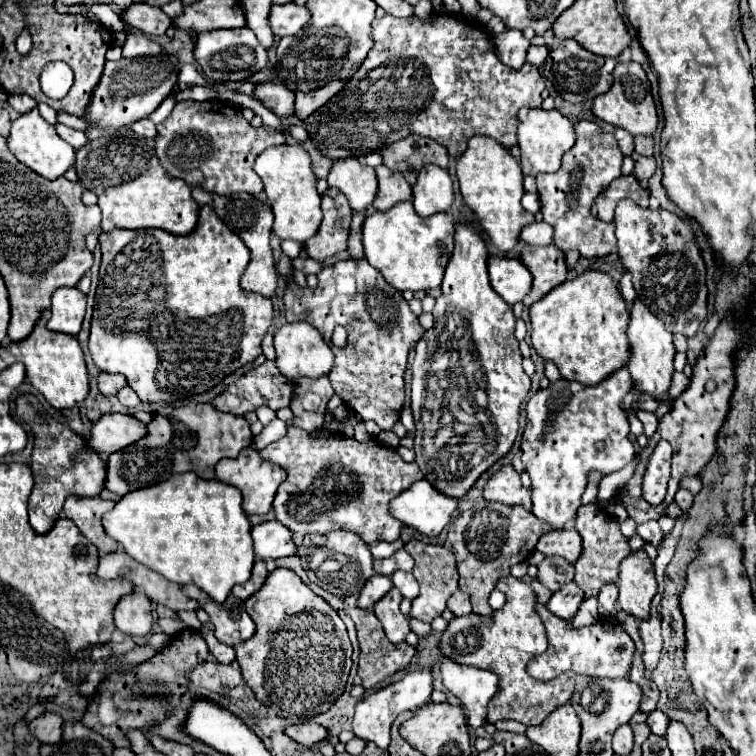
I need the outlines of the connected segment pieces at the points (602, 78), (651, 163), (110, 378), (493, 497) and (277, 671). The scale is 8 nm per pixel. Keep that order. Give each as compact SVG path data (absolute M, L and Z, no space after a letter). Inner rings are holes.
M566 39L560 41L560 45L556 49L550 51L546 63L544 63L544 77L554 85L554 89L558 91L558 95L568 101L568 103L584 103L584 101L592 101L596 99L596 95L606 93L612 87L612 71L616 67L616 59L612 57L600 57L600 55L592 55L590 51L586 51L584 47L580 47L576 41ZM590 63L597 63L598 69L590 69Z
M632 153L630 157L634 161L634 177L638 181L648 181L656 171L656 159L654 157L642 157L638 153Z
M102 373L98 377L98 387L102 391L102 395L110 397L110 395L116 395L122 387L126 387L128 381L124 375L112 375L112 373Z
M512 465L500 469L484 489L486 501L500 501L504 505L522 505L528 511L532 509L530 489L526 489L520 481L520 473L514 471Z
M276 569L268 575L264 587L256 591L246 601L246 611L256 623L256 633L252 639L236 645L236 661L240 663L242 677L246 685L254 691L256 699L274 709L278 717L308 721L320 713L326 713L338 697L344 693L350 665L352 665L352 645L346 633L346 625L338 617L338 613L318 595L312 593L302 579L290 569Z

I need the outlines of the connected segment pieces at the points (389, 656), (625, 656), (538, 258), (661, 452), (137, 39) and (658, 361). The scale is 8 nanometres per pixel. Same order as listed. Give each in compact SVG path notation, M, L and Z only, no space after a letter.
M354 607L354 609L346 609L346 613L352 617L352 621L356 625L356 631L358 631L358 641L360 641L360 667L358 667L358 675L362 679L364 689L372 689L374 685L378 685L386 677L394 675L400 667L408 665L408 661L412 659L416 649L412 645L408 645L408 643L400 643L400 645L390 643L388 637L384 635L382 625L378 623L376 615L370 609Z
M540 602L536 603L536 611L544 623L548 637L548 649L536 659L532 659L526 667L528 675L532 675L536 681L546 683L566 671L574 671L578 675L610 677L610 679L628 677L628 671L632 667L634 643L620 623L614 621L612 625L606 625L604 621L596 621L588 627L572 627L568 621L562 621L551 613L546 605L540 605Z
M526 245L520 261L528 267L528 271L534 277L532 291L522 301L526 307L540 301L548 291L552 291L554 287L566 281L568 265L564 253L556 245L546 245L546 247Z
M660 440L648 463L648 471L644 475L642 485L656 485L656 479L670 479L670 461L672 461L673 449L666 440Z
M130 33L124 43L124 57L142 57L142 55L158 55L162 53L160 43L144 33Z
M638 299L630 311L628 337L630 337L630 345L632 345L628 371L634 379L634 385L640 387L644 393L648 393L652 399L656 399L660 403L662 401L672 403L672 399L668 397L668 389L670 389L672 375L674 375L674 353L676 353L674 343L672 343L672 333L668 333L664 323L660 323L660 319L656 319L656 315L652 315L644 307L644 303L640 303Z

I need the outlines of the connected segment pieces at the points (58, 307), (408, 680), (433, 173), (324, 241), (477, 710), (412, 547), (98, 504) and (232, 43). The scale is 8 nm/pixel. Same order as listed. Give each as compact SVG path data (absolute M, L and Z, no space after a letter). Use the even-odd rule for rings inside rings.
M62 287L52 295L52 317L48 329L78 335L86 313L86 295L76 287Z
M426 665L418 671L412 671L412 673L406 673L400 681L364 697L362 701L358 701L356 705L356 715L354 715L354 735L364 739L364 741L372 741L376 743L378 747L386 749L388 743L390 743L390 725L392 721L406 709L418 709L422 707L424 703L430 701L430 695L432 695L432 667Z
M428 165L418 173L414 185L414 209L420 217L430 217L434 213L448 211L454 201L454 185L446 169Z
M332 187L322 195L322 211L324 221L320 225L320 231L304 245L308 257L316 261L324 261L326 257L338 255L340 251L348 249L348 231L352 217L348 199L344 197L344 193Z
M442 659L440 669L446 689L462 701L468 715L468 725L474 729L482 727L486 723L488 701L498 691L498 677L484 669L458 665L452 659Z
M408 541L404 549L412 555L414 559L414 577L420 583L420 595L412 601L412 619L420 619L424 623L430 623L434 617L442 615L446 609L448 597L458 589L458 569L456 569L456 559L454 555L442 547L442 545L426 545L422 541Z
M68 497L64 503L64 513L76 523L76 527L92 541L102 555L118 549L118 543L110 539L100 523L102 515L114 507L114 501L104 501L100 497Z
M248 27L240 31L204 31L198 35L194 59L210 81L244 81L268 65L268 51L260 47L256 35Z

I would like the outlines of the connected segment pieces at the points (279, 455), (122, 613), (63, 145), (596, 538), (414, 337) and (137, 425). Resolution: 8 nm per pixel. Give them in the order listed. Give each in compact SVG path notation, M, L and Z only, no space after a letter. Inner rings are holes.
M292 425L280 441L270 443L260 453L264 459L270 459L288 471L272 507L282 525L292 533L302 535L326 535L344 529L358 533L368 545L374 541L398 539L400 523L388 515L388 503L408 485L424 479L420 467L416 463L406 463L396 449L384 447L376 439L358 443L356 439L326 429L308 433Z
M132 593L114 609L114 623L126 635L144 637L152 627L152 603L142 593Z
M38 109L20 115L16 121L12 121L12 131L8 137L8 149L14 153L14 157L30 167L34 173L42 175L44 179L58 179L62 177L76 161L76 149L72 149L58 133L56 129L42 119Z
M598 503L580 505L580 511L576 515L576 529L578 529L578 533L584 541L584 549L582 549L580 559L576 561L574 581L576 581L576 585L580 585L580 589L586 593L586 597L596 597L604 583L614 583L616 581L620 561L630 555L628 537L622 535L620 525L618 525L616 519L612 519L612 515L608 515L608 519L604 517Z
M350 259L322 269L314 289L288 285L284 305L288 323L312 323L328 345L332 345L332 331L336 325L348 329L346 347L338 349L332 345L336 363L328 379L336 395L364 421L372 419L380 429L392 429L400 419L400 409L404 405L404 373L408 353L424 335L424 327L410 311L402 293L390 287L380 271L376 271L366 259ZM388 321L394 321L394 329L388 325Z
M124 413L102 415L90 433L88 449L98 451L102 457L108 457L136 441L140 441L148 433L146 423L134 419Z

